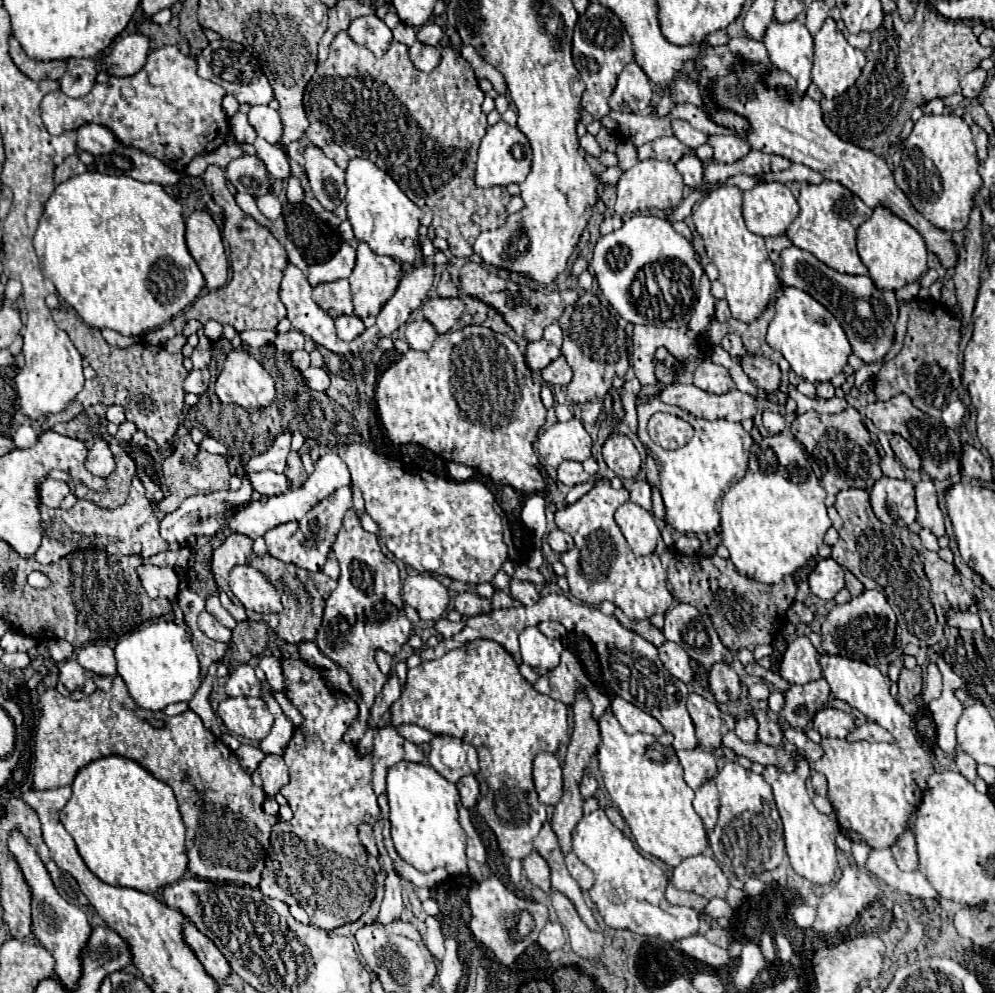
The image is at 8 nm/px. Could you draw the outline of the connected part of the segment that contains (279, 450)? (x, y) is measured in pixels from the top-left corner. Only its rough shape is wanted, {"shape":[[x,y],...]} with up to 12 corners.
{"shape":[[281,432],[263,456],[245,464],[245,474],[285,470],[291,432]]}

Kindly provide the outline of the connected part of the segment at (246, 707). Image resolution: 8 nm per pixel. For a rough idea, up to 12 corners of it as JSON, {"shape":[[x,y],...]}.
{"shape":[[225,698],[217,712],[231,734],[263,740],[273,716],[261,698]]}

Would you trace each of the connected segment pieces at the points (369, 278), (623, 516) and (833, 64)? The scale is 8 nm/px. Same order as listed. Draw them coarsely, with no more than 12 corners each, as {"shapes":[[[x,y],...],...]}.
{"shapes":[[[357,246],[349,276],[355,314],[377,316],[401,262]],[[635,502],[615,522],[635,554],[651,554],[661,534],[651,512]],[[829,16],[815,34],[811,80],[825,98],[853,86],[865,54]]]}

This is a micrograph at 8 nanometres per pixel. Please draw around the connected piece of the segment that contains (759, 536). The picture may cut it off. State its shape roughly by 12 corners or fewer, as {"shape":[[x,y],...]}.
{"shape":[[753,444],[721,506],[741,576],[777,584],[831,520],[803,446]]}

